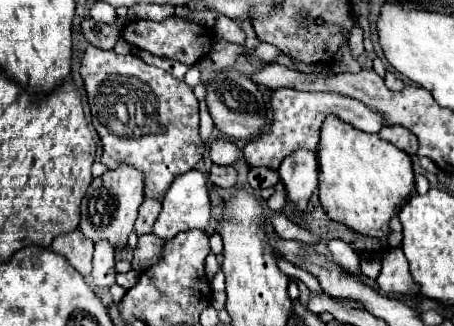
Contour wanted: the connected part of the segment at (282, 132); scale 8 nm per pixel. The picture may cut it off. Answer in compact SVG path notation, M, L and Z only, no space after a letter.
M279 89L279 91L273 91L271 103L273 103L273 111L275 111L271 131L255 137L243 149L245 161L251 167L263 165L263 167L277 169L287 155L291 155L293 151L301 149L301 147L315 151L317 143L319 143L321 123L323 123L325 115L329 115L329 113L337 115L339 119L343 119L343 121L351 123L353 127L357 127L361 131L367 131L367 133L377 133L385 123L383 115L379 111L373 111L371 107L365 107L365 103L361 103L359 99L345 97L345 95L339 95L339 93L305 93L305 91L295 91L295 89Z

